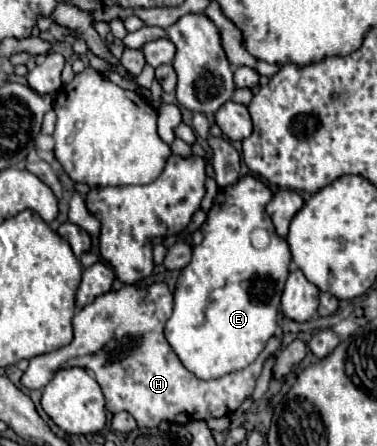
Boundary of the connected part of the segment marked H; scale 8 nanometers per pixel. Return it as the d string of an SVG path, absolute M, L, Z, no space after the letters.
M163 281L149 287L123 285L117 291L107 291L93 303L79 309L73 319L73 341L61 349L33 357L27 371L23 373L21 383L29 389L43 389L61 367L79 365L91 371L97 379L107 399L107 411L127 411L133 415L139 427L157 427L161 421L185 425L189 421L207 421L211 417L233 413L243 401L253 395L255 381L263 369L263 361L271 353L279 351L281 337L273 335L249 367L203 381L183 367L163 335L163 327L171 317L171 309L173 295Z

